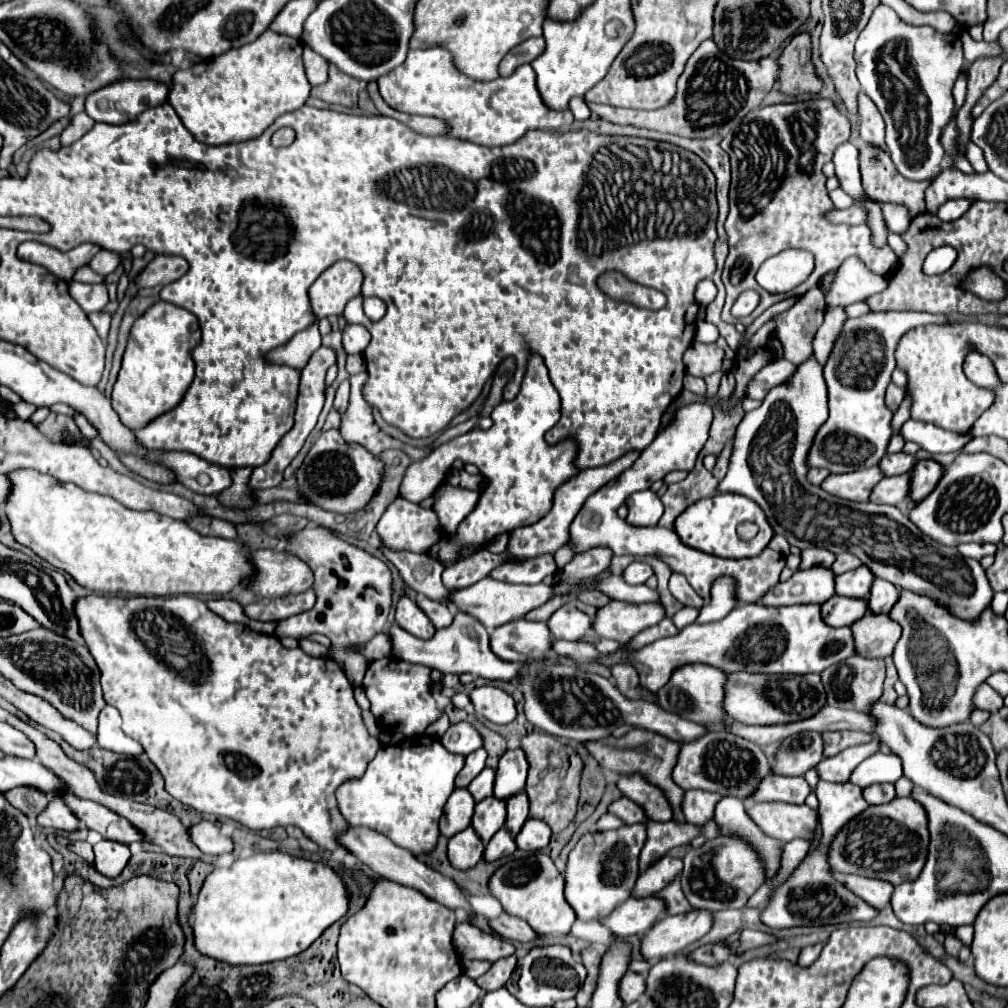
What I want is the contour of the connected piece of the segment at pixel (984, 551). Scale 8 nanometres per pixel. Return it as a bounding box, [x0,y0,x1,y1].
[957,543,997,559]

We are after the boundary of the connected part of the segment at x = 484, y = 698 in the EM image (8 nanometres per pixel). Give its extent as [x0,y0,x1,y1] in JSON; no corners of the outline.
[471,685,517,725]

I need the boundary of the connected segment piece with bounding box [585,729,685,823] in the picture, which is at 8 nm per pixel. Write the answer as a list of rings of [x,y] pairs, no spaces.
[[[631,729],[627,735],[623,735],[619,739],[605,737],[603,741],[591,741],[591,743],[585,743],[585,745],[603,769],[615,771],[615,773],[621,773],[621,775],[639,773],[649,783],[659,787],[665,793],[669,805],[673,807],[673,821],[685,823],[685,817],[683,817],[683,811],[681,811],[681,801],[683,801],[685,791],[679,789],[679,785],[675,785],[671,781],[671,765],[675,763],[675,753],[679,753],[679,747],[681,747],[679,741],[671,741],[671,739],[667,739],[659,733],[651,733],[651,731],[643,731],[643,729]]]

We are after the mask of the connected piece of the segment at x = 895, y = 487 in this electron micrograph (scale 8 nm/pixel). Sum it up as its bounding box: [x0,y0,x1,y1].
[871,473,911,505]

